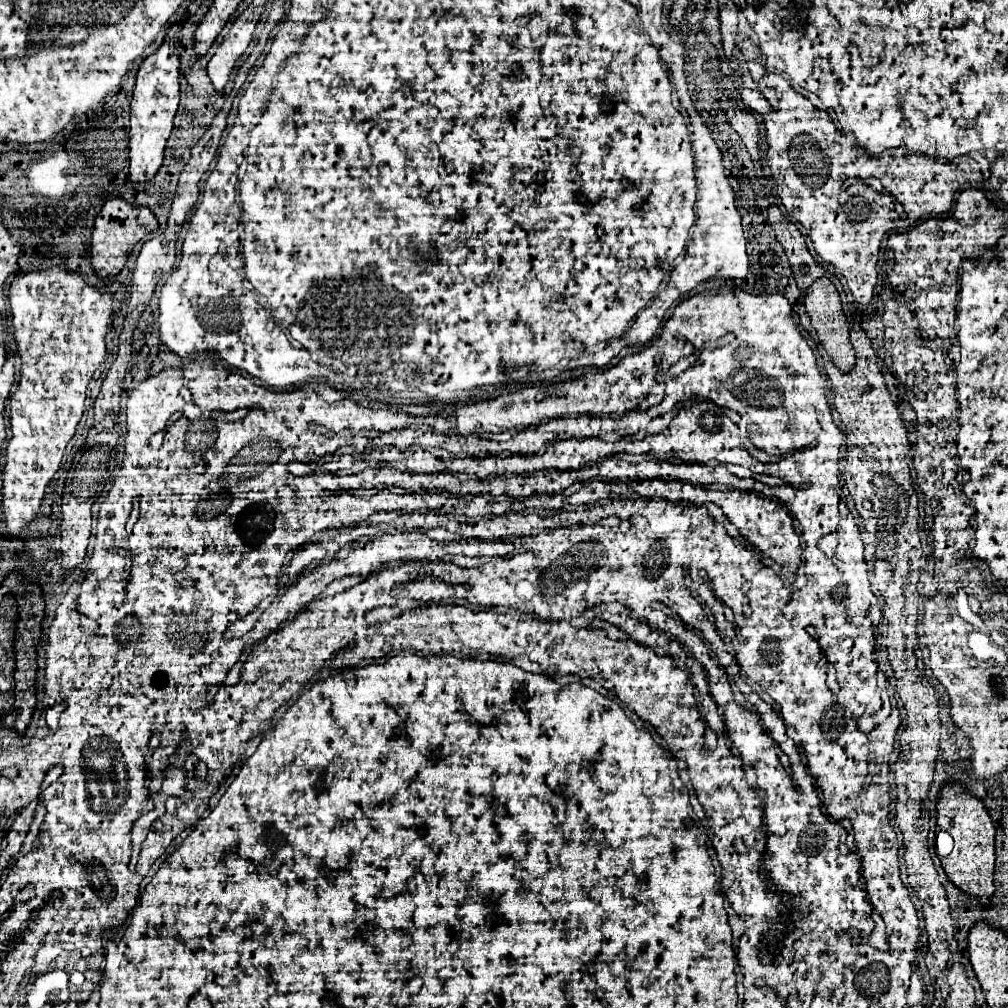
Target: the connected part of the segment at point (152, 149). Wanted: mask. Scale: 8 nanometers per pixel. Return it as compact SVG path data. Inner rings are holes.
M162 43L158 51L148 55L138 69L136 75L136 89L132 97L132 113L130 113L129 129L129 178L132 183L146 183L152 181L158 173L164 147L172 131L172 121L178 111L180 101L180 57L178 57L178 43Z

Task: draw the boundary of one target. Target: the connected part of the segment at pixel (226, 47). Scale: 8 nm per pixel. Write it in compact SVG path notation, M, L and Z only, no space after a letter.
M250 5L230 27L224 41L216 49L214 57L208 63L208 77L212 79L212 85L216 91L222 91L224 85L230 79L230 73L238 61L238 57L246 51L246 47L252 41L252 33L256 29L256 15L254 5Z

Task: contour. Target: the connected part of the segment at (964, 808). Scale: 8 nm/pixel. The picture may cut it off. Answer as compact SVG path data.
M950 783L942 789L940 793L940 801L938 801L938 831L948 831L954 839L954 849L946 855L940 857L942 869L946 871L948 879L954 883L954 887L958 887L960 891L964 891L966 895L978 899L978 903L982 907L990 905L990 897L994 893L994 825L990 821L990 815L984 807L984 803L972 795L966 795L966 789L960 783Z

